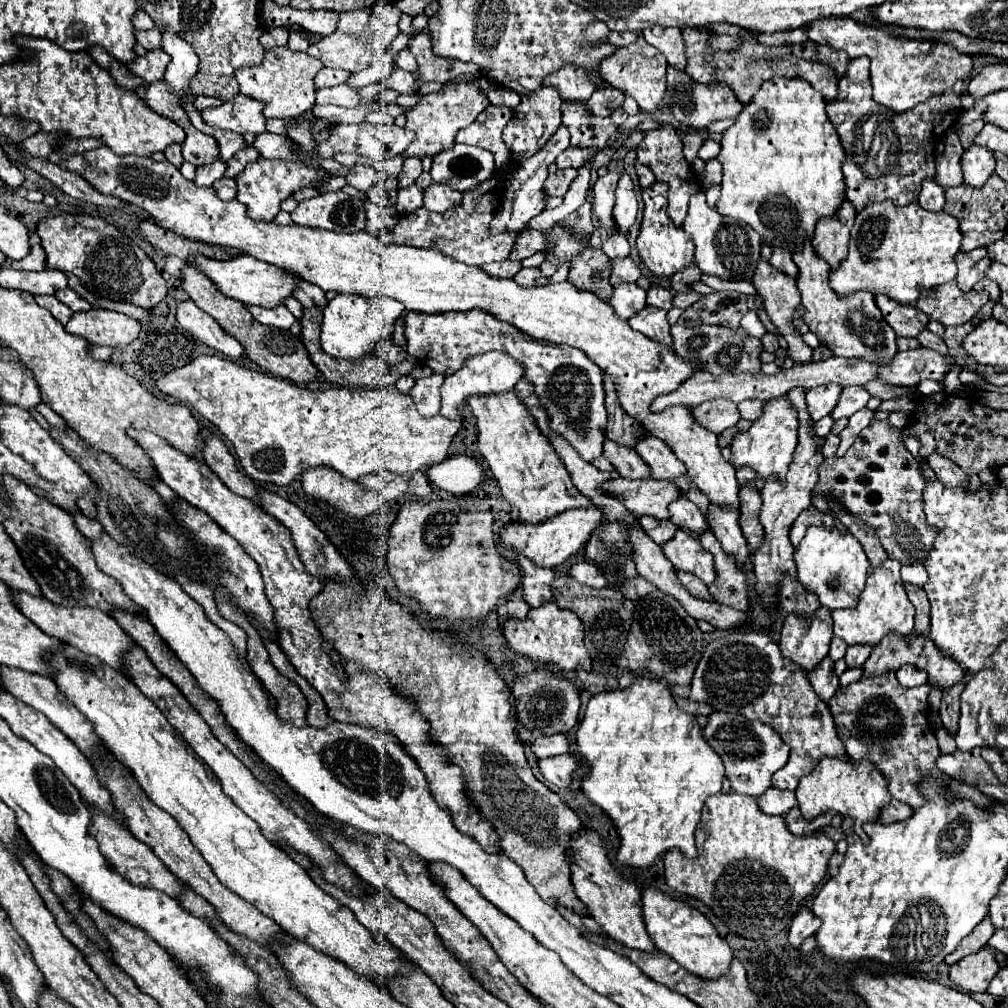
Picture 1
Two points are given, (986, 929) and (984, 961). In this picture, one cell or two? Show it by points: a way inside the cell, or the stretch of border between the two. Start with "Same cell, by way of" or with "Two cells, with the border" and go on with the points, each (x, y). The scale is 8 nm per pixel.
Two cells, with the border (950, 967), (955, 962), (965, 958), (965, 956), (970, 956), (984, 949)

